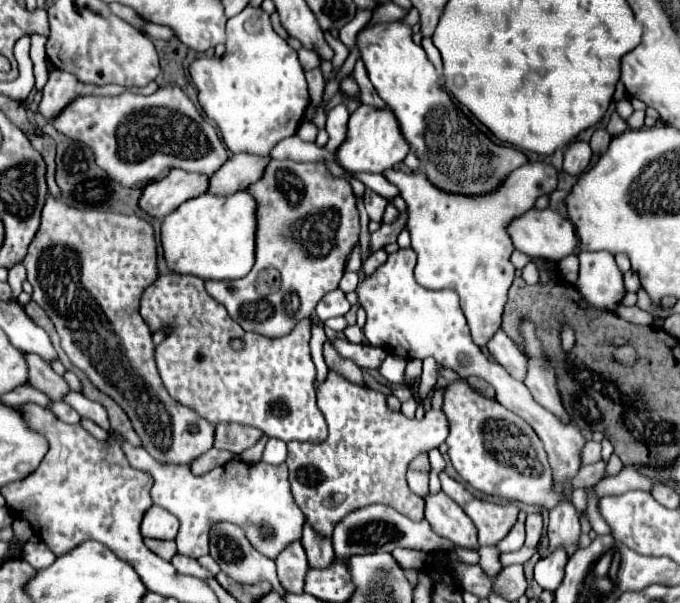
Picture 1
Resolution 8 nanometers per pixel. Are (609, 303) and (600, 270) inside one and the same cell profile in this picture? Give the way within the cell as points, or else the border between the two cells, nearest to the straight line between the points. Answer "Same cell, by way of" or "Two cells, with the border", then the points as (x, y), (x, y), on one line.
Same cell, by way of (608, 287)

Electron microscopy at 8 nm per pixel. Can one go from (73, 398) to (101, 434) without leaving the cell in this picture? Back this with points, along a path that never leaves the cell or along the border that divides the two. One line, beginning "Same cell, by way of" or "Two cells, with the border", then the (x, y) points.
Two cells, with the border (81, 418), (92, 420), (94, 423), (102, 427), (102, 429), (105, 429), (109, 432)

